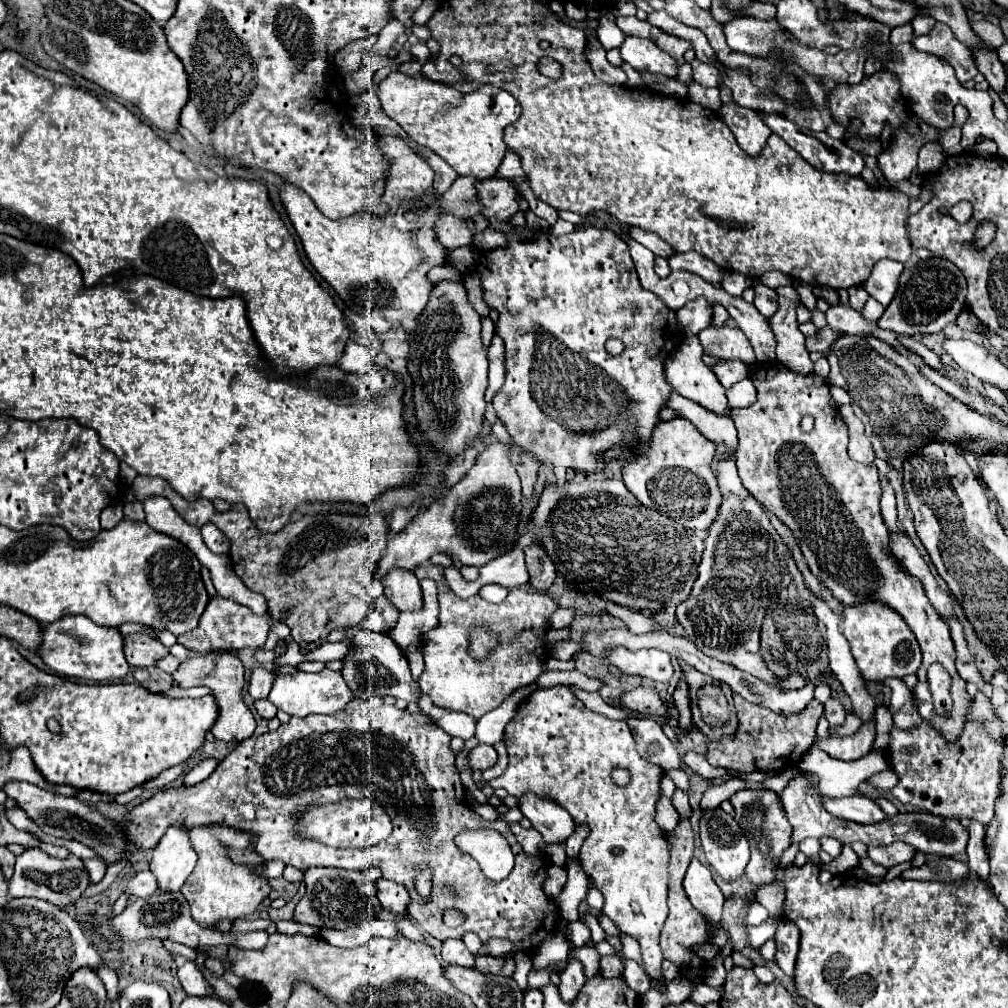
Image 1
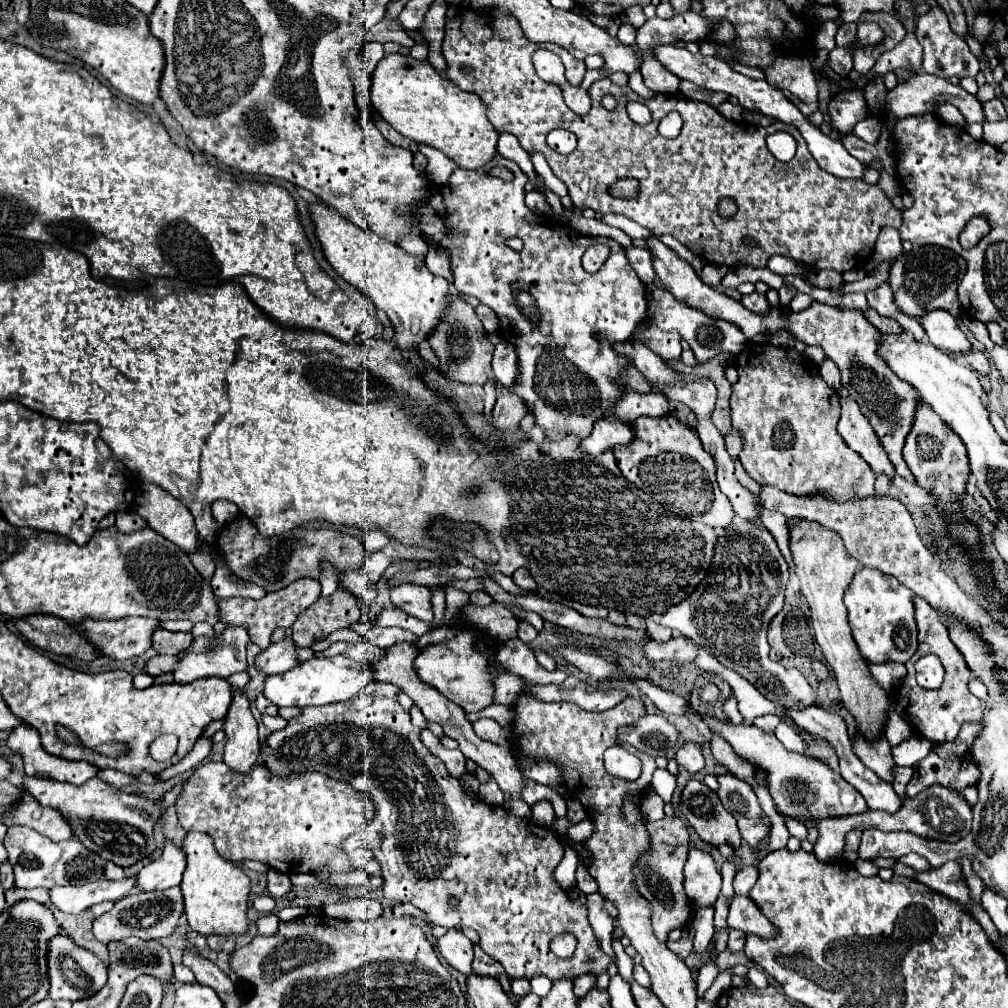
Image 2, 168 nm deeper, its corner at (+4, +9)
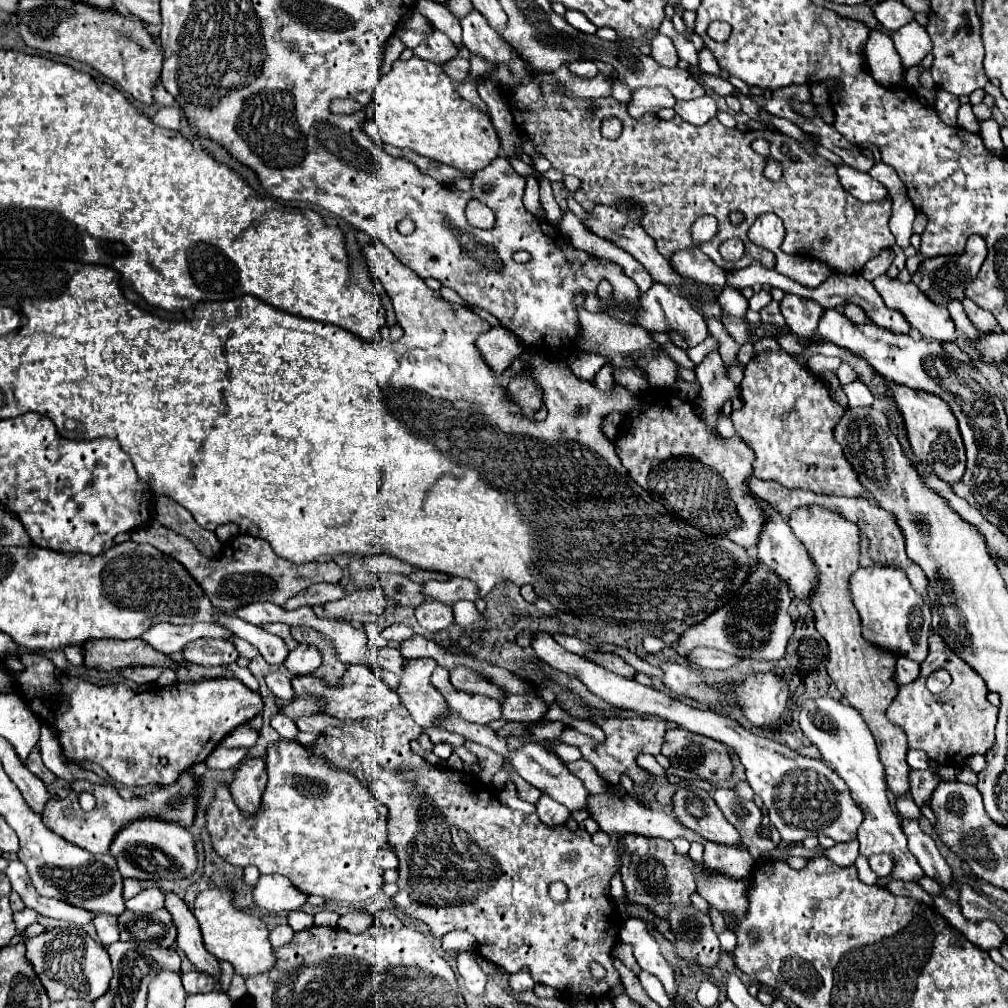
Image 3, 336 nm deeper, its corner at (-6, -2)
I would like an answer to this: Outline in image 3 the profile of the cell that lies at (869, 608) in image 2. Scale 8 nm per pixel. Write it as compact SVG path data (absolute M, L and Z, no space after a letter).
M887 566L859 568L851 576L849 588L851 588L853 604L861 616L863 638L867 642L915 662L921 662L927 656L931 610L927 602L917 592L913 592L905 572Z

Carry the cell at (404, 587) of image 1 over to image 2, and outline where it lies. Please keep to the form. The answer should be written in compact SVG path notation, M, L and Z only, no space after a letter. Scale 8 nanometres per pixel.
M403 583L391 589L391 599L393 603L405 611L411 617L417 617L421 621L431 623L433 621L433 609L431 609L431 595L433 591L423 585L413 585L413 583Z

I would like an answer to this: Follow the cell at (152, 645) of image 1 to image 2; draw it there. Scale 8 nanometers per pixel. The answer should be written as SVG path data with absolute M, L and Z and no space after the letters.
M157 631L153 635L153 649L157 653L167 653L167 655L181 655L193 645L193 635L191 633L173 633L173 631Z

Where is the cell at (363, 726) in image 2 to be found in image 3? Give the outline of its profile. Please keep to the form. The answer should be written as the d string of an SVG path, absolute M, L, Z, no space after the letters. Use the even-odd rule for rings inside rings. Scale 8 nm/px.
M399 704L387 714L375 718L331 726L309 746L313 756L319 756L331 768L353 774L389 808L387 848L399 858L399 890L391 898L395 908L429 924L437 938L443 938L453 930L473 934L479 944L479 954L509 974L529 968L535 984L551 986L569 994L607 994L621 982L611 956L613 946L619 942L621 928L617 910L609 900L609 880L619 866L615 846L595 846L591 836L583 830L571 832L567 826L549 828L537 818L537 814L527 816L503 806L479 778L469 778L463 772L443 770L429 764L411 750L411 740L421 732L423 730L411 720L407 708ZM555 880L565 882L569 888L569 898L561 904L555 904L547 894L549 884ZM593 960L607 970L603 980L591 978L589 964Z

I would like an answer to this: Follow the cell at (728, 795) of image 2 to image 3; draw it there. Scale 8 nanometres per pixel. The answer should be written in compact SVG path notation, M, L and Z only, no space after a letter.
M717 788L713 800L717 802L725 818L739 830L743 842L749 846L751 856L755 860L775 848L773 842L765 842L757 832L761 826L761 810L755 806L753 800L743 800L733 790L727 788Z

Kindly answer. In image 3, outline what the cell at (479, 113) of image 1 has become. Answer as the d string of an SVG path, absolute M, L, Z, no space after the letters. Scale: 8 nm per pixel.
M413 56L407 62L403 62L403 60L393 62L391 72L379 80L379 84L373 92L373 100L377 102L375 122L379 126L379 132L381 132L381 138L385 144L409 148L421 156L449 164L463 174L475 174L475 172L487 168L491 164L491 160L495 160L499 156L501 144L499 144L497 132L495 132L491 120L487 118L487 114L481 112L475 104L461 98L455 92L453 80L441 70L441 66L437 66L433 62L421 60L417 56Z

